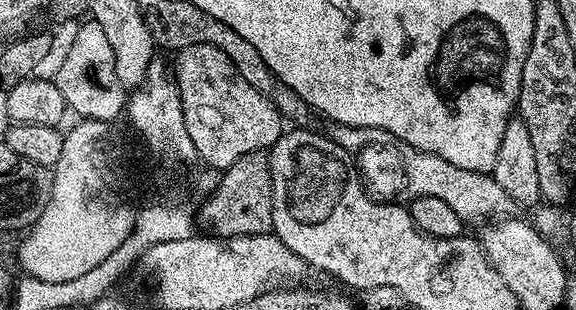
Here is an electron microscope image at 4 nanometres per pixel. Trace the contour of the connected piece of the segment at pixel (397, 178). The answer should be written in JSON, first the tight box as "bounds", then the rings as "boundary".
{"bounds":[331,125,504,222],"boundary":[[[336,125],[331,137],[336,144],[352,149],[353,140],[364,144],[359,160],[357,156],[357,174],[363,192],[372,203],[408,203],[413,200],[440,200],[457,214],[464,222],[483,220],[504,199],[501,186],[497,186],[494,175],[473,170],[461,170],[432,152],[418,152],[403,139],[380,128],[351,128]]]}

